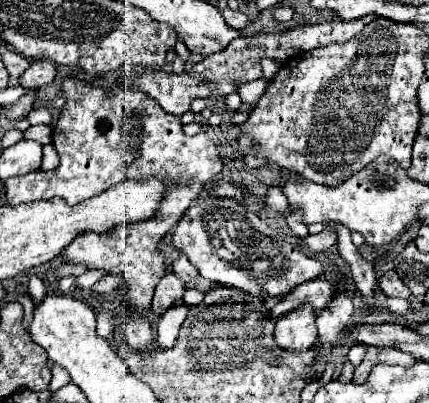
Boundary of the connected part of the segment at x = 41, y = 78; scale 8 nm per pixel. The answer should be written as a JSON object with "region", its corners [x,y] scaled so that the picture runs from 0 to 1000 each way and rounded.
{"region":[[[79,149],[65,174],[42,194],[42,213],[51,218],[98,218],[117,208],[131,189],[131,169],[117,149]]]}

